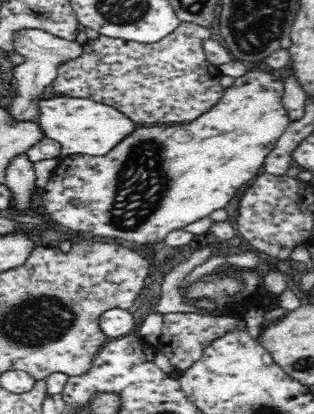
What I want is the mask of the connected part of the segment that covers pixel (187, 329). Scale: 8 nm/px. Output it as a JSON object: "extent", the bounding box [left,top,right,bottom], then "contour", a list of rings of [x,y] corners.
{"extent":[160,313,248,373],"contour":[[[167,313],[164,316],[163,328],[160,336],[160,342],[163,342],[165,354],[167,355],[171,366],[175,372],[183,373],[190,366],[193,366],[203,354],[203,350],[209,347],[209,344],[221,336],[225,336],[225,332],[231,330],[248,330],[247,323],[243,318],[219,315],[200,315],[197,313]]]}

